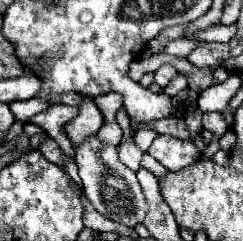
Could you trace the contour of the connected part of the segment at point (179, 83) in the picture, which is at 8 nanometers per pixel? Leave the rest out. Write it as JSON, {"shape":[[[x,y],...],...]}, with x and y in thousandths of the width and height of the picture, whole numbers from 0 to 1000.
{"shape":[[[741,303],[724,328],[700,336],[700,353],[675,369],[675,386],[683,386],[691,402],[716,402],[733,378],[757,378],[757,369],[774,369],[774,336],[765,336],[765,320]]]}

